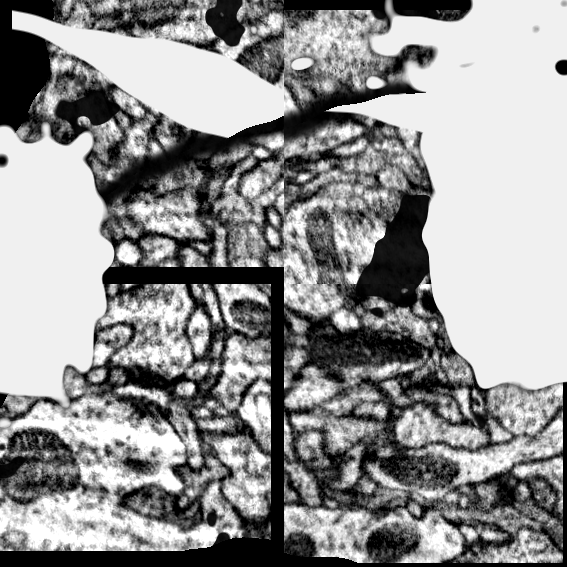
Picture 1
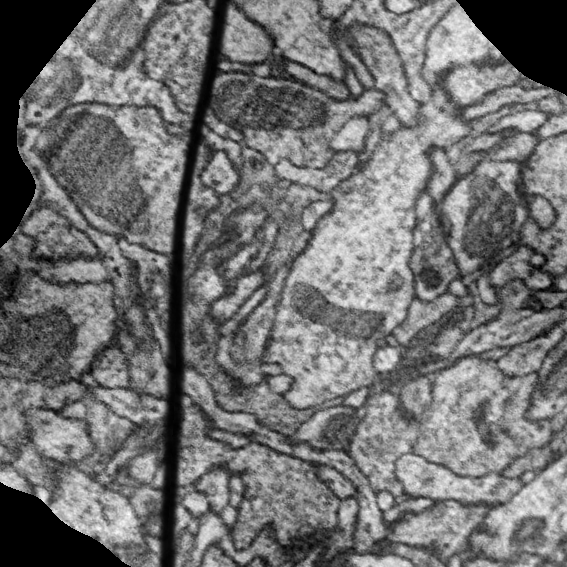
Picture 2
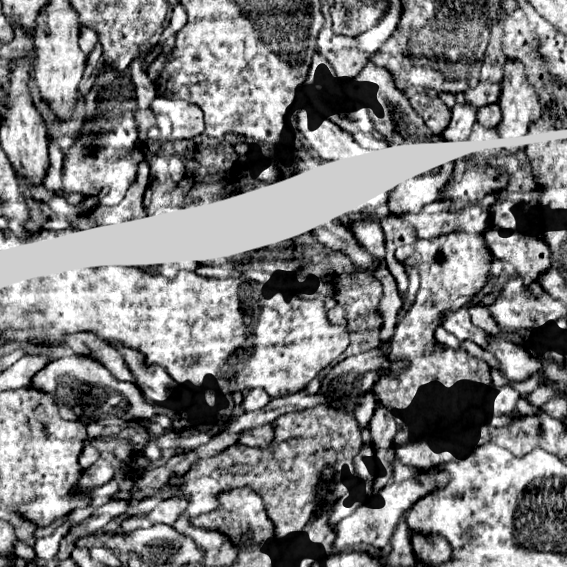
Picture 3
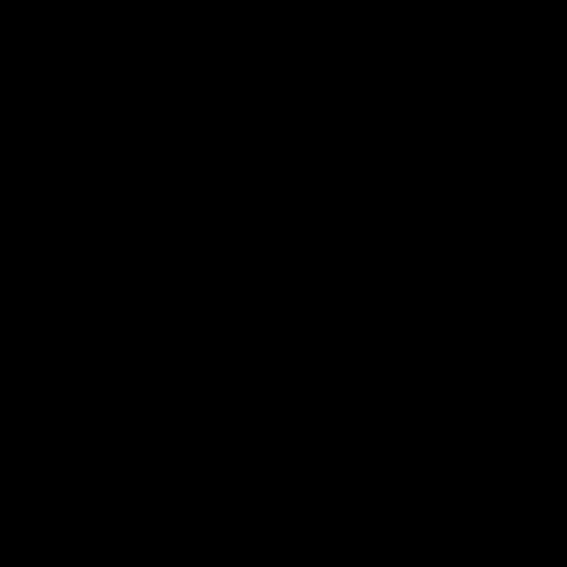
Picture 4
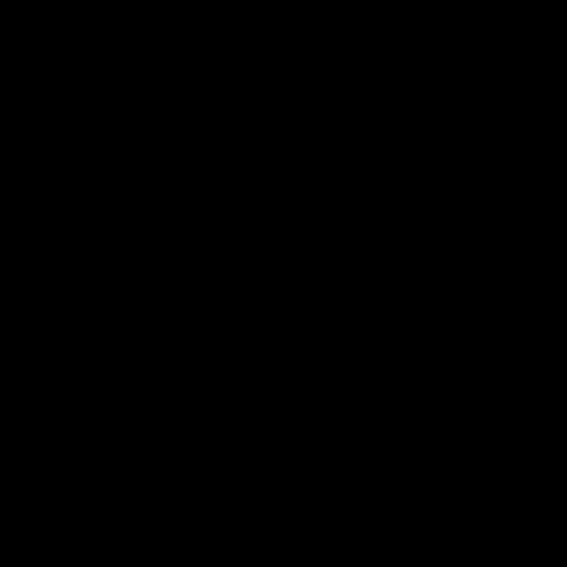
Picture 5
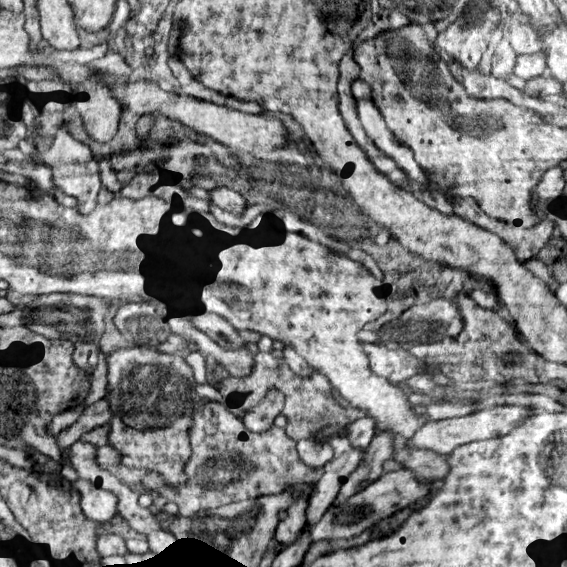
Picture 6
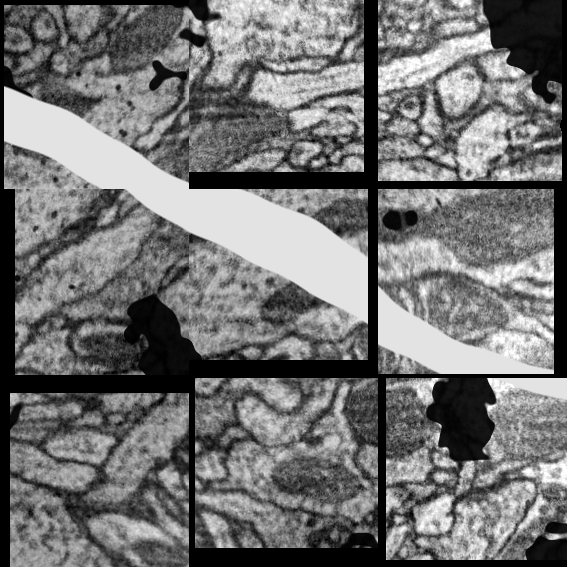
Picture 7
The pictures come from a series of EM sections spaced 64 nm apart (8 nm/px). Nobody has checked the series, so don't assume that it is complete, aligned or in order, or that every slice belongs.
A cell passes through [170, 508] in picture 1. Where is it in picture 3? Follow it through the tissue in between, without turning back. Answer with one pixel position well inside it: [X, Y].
[432, 549]

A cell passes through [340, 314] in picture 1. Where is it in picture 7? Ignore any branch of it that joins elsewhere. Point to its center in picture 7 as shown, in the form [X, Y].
[205, 384]

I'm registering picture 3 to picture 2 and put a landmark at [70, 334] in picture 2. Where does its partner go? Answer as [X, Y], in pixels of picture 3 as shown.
[422, 63]

